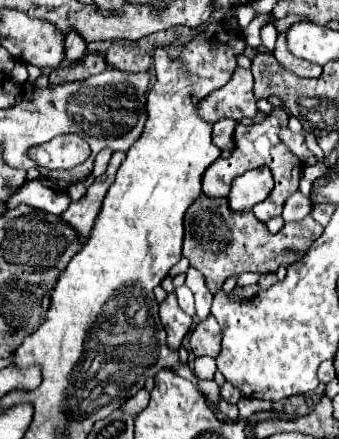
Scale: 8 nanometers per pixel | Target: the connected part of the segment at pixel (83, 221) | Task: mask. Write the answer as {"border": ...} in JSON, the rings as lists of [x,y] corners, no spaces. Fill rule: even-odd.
{"border":[[[114,152],[106,172],[94,180],[94,184],[88,188],[86,196],[80,198],[78,202],[72,202],[70,208],[62,214],[62,218],[80,234],[82,240],[86,240],[86,236],[90,236],[90,228],[94,226],[94,216],[98,216],[98,208],[102,206],[102,200],[104,200],[110,184],[114,182],[116,170],[120,168],[124,158],[126,158],[124,152]]]}

